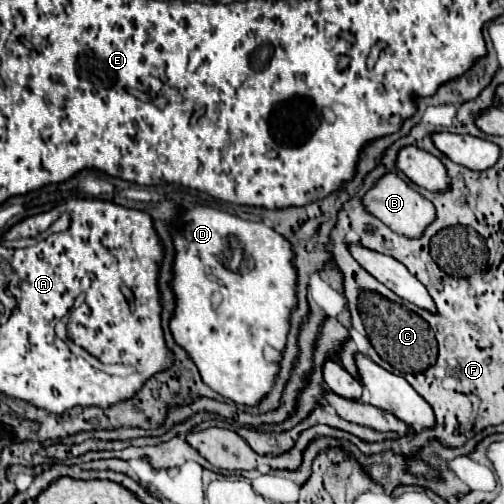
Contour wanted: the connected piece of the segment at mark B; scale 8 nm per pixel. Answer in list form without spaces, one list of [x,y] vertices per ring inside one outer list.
[[[386,171],[384,175],[380,175],[376,179],[376,183],[366,191],[366,195],[362,197],[362,203],[366,207],[368,213],[372,213],[374,217],[378,217],[384,225],[388,225],[392,231],[406,235],[406,237],[420,237],[420,233],[424,231],[424,227],[432,221],[434,217],[434,205],[424,199],[420,193],[416,193],[414,189],[410,189],[396,173]]]

